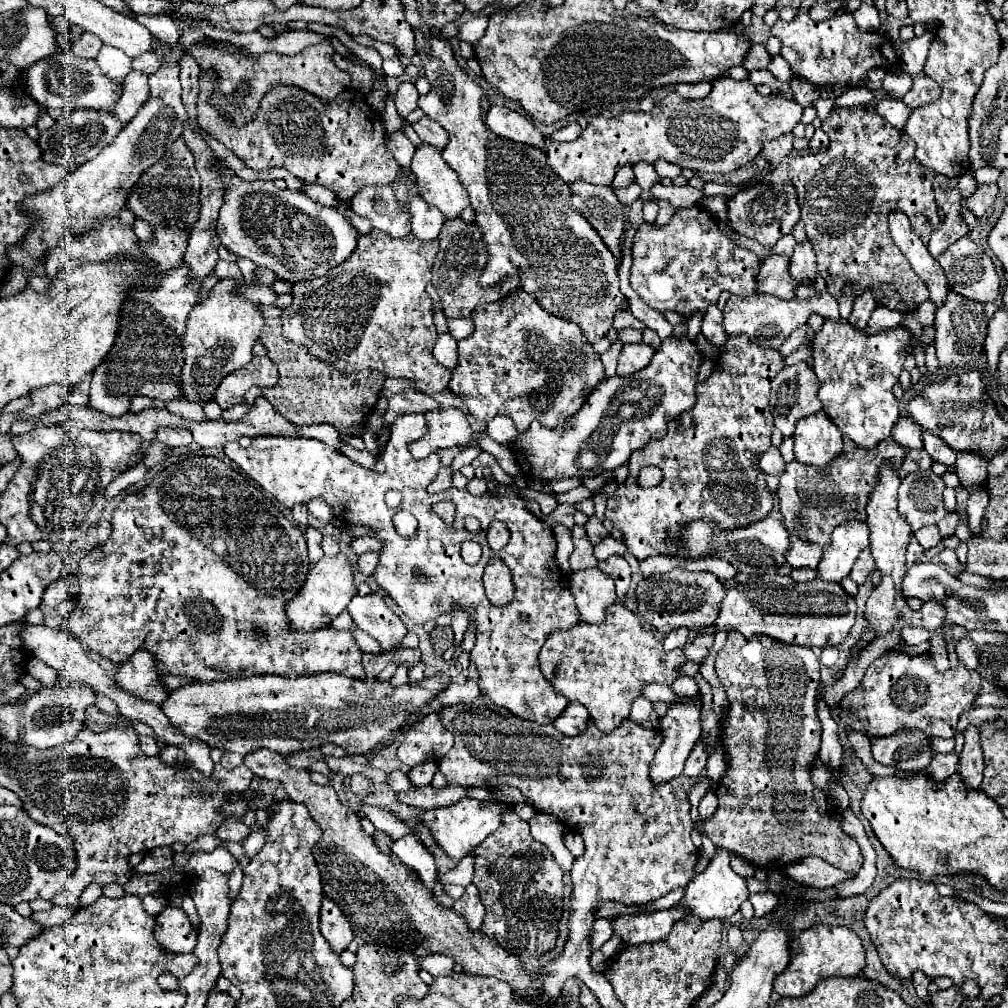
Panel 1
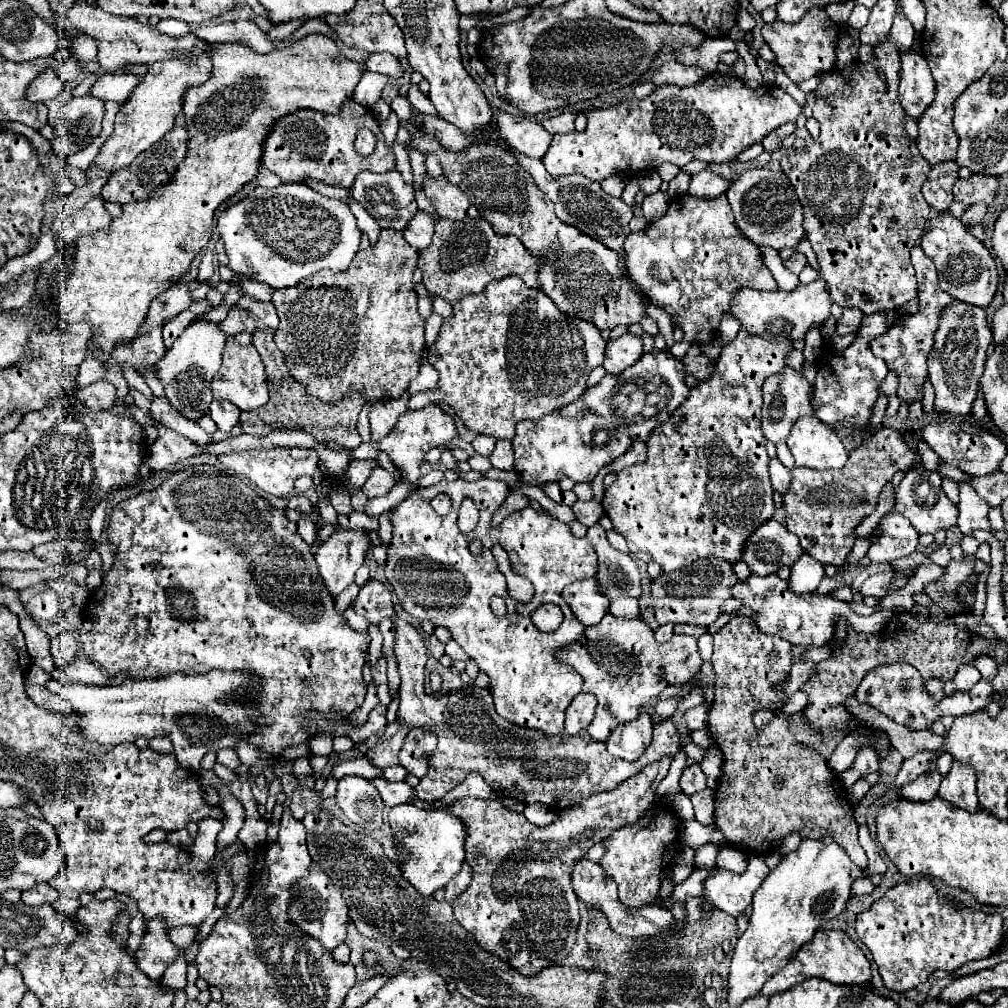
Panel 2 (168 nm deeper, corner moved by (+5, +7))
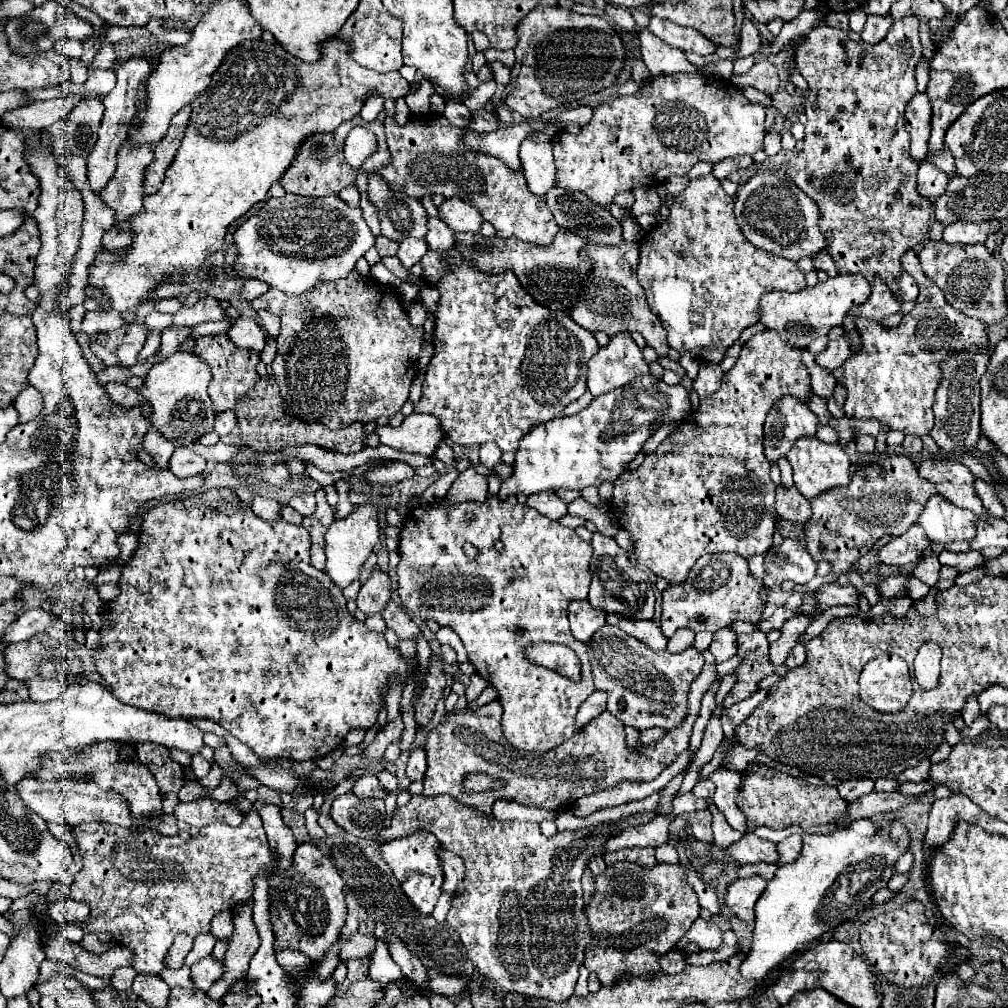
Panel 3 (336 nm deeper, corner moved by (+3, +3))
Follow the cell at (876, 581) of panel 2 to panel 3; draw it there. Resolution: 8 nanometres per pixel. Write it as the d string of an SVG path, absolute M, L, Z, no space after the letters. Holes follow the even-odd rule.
M823 584L817 590L817 600L819 606L817 608L829 608L829 606L857 606L859 604L859 590L851 584L847 586L839 586L839 584Z

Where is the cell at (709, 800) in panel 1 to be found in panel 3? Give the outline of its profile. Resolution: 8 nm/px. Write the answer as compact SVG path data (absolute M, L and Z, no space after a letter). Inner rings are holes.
M761 876L739 878L727 886L727 892L723 896L723 906L729 908L737 918L745 922L753 922L755 920L753 906L761 896L761 892L765 890L765 886L767 886L767 880L763 880Z

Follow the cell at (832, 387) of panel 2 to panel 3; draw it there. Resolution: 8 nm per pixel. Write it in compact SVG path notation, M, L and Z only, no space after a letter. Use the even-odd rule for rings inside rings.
M879 280L873 284L871 296L867 298L867 302L862 305L854 307L844 320L844 332L851 334L851 348L855 348L855 352L861 348L861 340L859 334L855 330L855 320L859 317L873 319L873 321L881 321L887 318L889 314L895 314L899 310L899 302L893 298L891 292L885 292L887 286L881 284Z

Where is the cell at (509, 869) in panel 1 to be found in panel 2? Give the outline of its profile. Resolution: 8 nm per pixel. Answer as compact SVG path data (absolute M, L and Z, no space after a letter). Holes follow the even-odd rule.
M665 758L663 762L653 762L643 768L637 776L621 782L617 788L601 794L593 794L591 798L565 808L551 824L535 826L523 814L511 812L499 806L497 800L479 800L479 798L459 798L451 804L435 802L435 808L443 808L455 814L465 826L465 860L473 868L473 880L465 888L461 896L457 896L453 906L455 920L475 936L477 944L493 954L495 958L503 960L511 968L519 970L523 976L535 976L547 966L559 966L575 946L577 930L579 930L579 900L573 892L571 884L571 870L575 862L583 860L591 846L607 838L617 828L635 824L645 812L649 812L655 804L653 796L659 782L667 776L671 760Z

